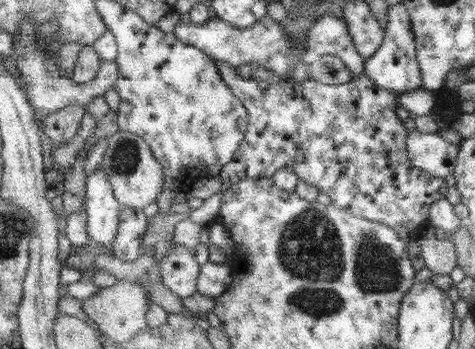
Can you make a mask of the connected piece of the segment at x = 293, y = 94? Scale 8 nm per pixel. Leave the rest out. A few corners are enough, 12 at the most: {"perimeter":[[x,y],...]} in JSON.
{"perimeter":[[367,73],[262,87],[220,178],[290,171],[408,243],[444,200],[414,167],[402,92]]}

